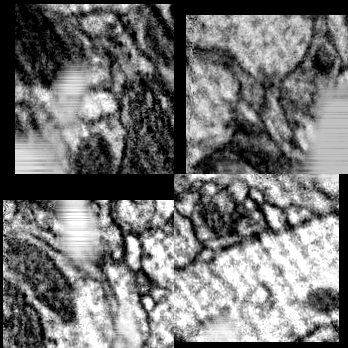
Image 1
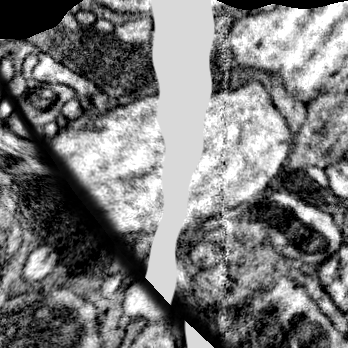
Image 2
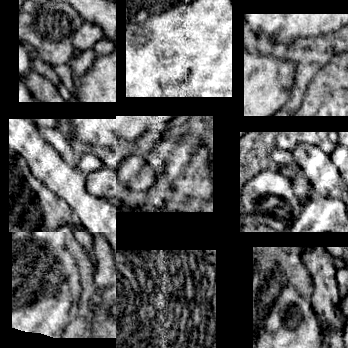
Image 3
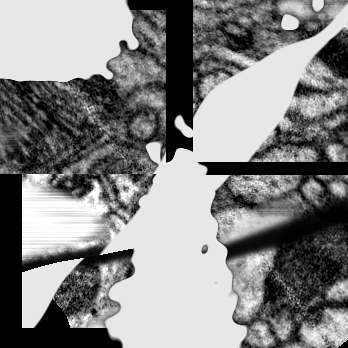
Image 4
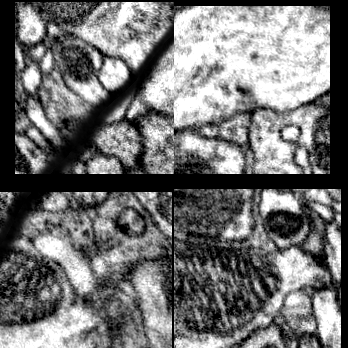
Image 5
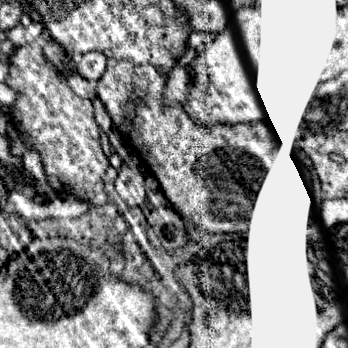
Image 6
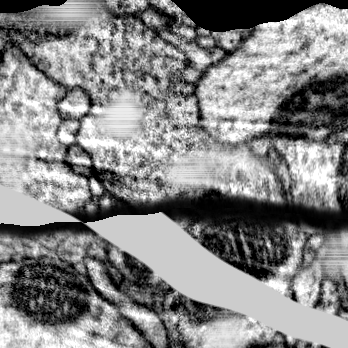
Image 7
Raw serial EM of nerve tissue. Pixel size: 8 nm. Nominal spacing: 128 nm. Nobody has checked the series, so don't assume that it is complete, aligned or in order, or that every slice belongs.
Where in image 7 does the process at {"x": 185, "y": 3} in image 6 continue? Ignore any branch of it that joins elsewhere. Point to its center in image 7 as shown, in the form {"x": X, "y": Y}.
{"x": 200, "y": 58}

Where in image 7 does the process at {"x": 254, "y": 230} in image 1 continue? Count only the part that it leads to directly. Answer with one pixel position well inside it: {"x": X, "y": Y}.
{"x": 74, "y": 106}

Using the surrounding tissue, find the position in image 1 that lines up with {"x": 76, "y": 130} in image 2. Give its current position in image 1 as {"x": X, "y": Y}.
{"x": 246, "y": 243}

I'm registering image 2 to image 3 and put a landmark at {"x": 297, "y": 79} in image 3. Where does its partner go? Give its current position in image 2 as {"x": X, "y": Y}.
{"x": 334, "y": 121}

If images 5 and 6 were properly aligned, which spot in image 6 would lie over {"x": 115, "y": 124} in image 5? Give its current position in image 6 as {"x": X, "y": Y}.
{"x": 135, "y": 142}

